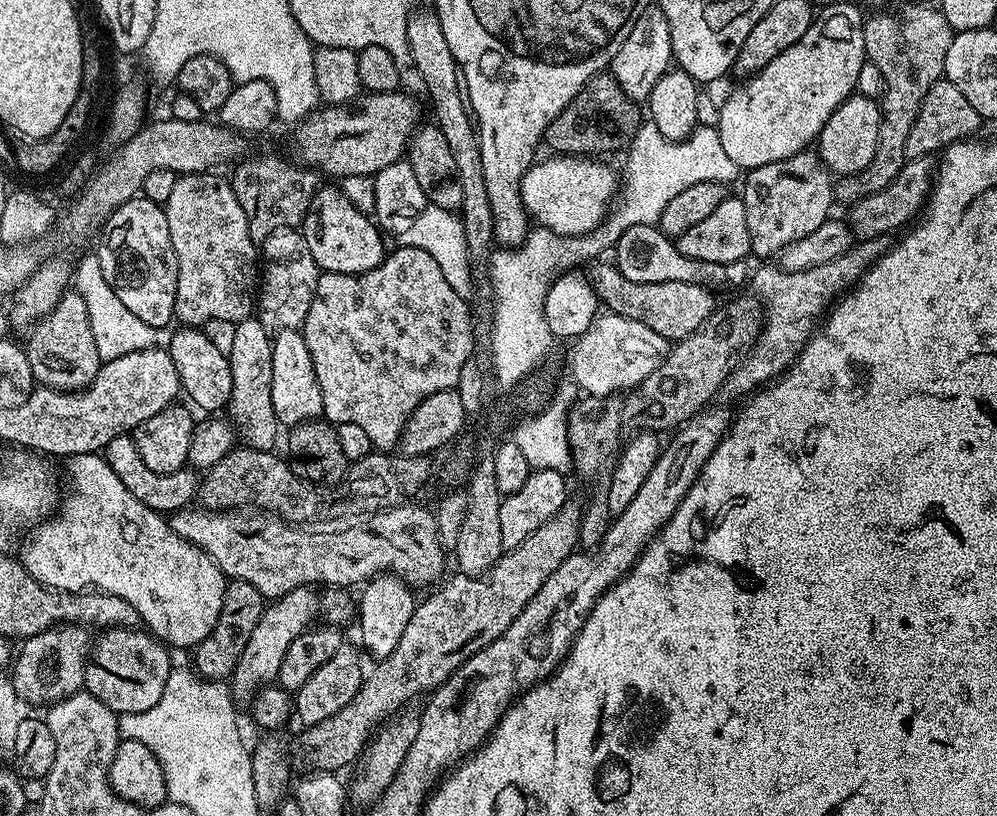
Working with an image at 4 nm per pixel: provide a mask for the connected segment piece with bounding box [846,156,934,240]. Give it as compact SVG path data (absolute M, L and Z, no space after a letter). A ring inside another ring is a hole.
M922 156L905 160L902 170L894 177L894 182L866 198L855 201L846 215L846 223L853 237L860 240L879 240L887 237L887 232L899 233L905 226L911 225L919 217L928 203L928 194L932 190L934 179L934 160L932 156ZM901 227L901 228L900 228ZM900 228L900 229L899 229Z

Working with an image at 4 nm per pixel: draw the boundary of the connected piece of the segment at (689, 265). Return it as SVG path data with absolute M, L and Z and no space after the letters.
M636 225L628 228L614 245L614 263L624 278L630 282L690 282L702 285L711 292L726 292L749 281L751 267L743 259L734 263L707 262L702 259L687 258L676 248L675 241L665 235L657 225Z

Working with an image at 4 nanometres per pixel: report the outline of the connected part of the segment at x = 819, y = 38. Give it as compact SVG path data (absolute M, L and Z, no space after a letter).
M832 4L829 8L819 9L818 15L813 19L810 30L806 30L806 34L802 34L802 38L798 38L798 42L794 42L794 46L790 46L786 50L782 50L782 54L778 54L778 58L774 58L766 67L761 68L759 72L752 73L743 81L741 88L736 88L728 96L728 101L720 108L720 122L718 129L722 140L723 149L726 150L727 157L737 164L740 170L757 168L758 166L766 166L770 162L782 162L782 158L790 158L794 154L805 151L809 147L808 144L819 137L821 130L826 126L826 122L830 118L830 114L834 114L834 110L838 110L838 106L842 106L842 102L848 99L857 91L856 83L858 82L858 74L861 73L862 66L866 61L864 54L864 21L865 13L860 13L852 4Z

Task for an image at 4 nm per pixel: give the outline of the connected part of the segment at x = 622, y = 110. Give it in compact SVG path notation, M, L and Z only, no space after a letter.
M611 71L599 72L586 82L584 89L564 107L558 118L550 122L543 143L549 144L553 153L565 156L600 158L604 156L603 152L616 152L619 148L620 152L627 149L642 123L636 108L639 108L637 101L624 93Z

